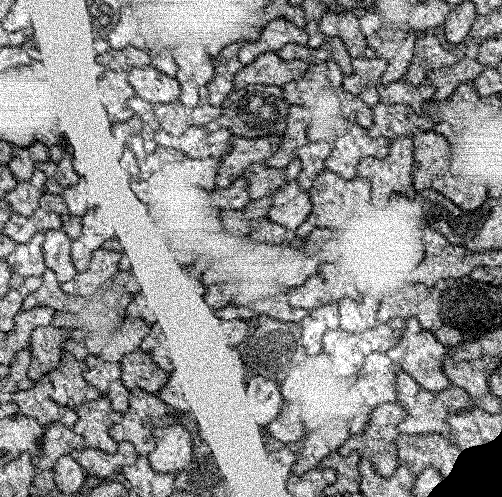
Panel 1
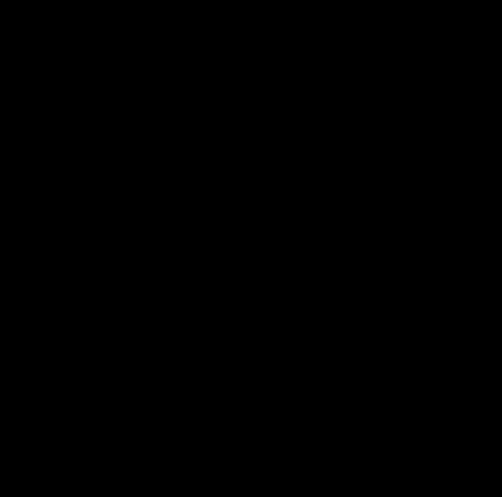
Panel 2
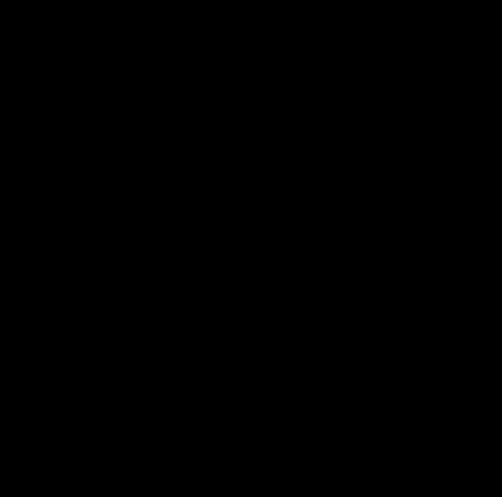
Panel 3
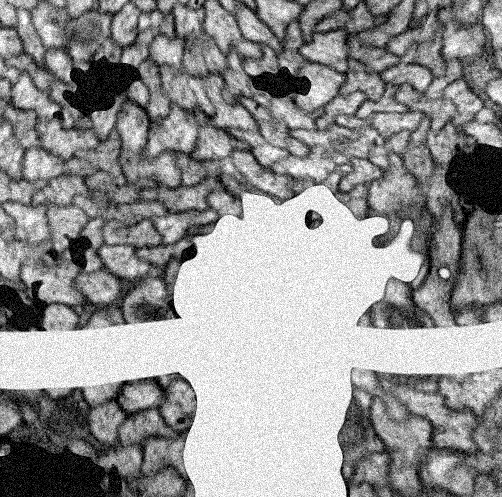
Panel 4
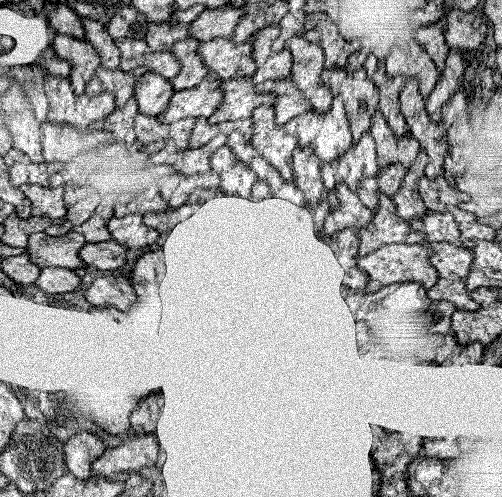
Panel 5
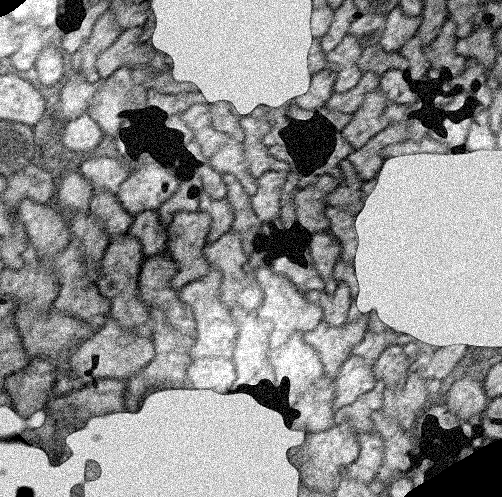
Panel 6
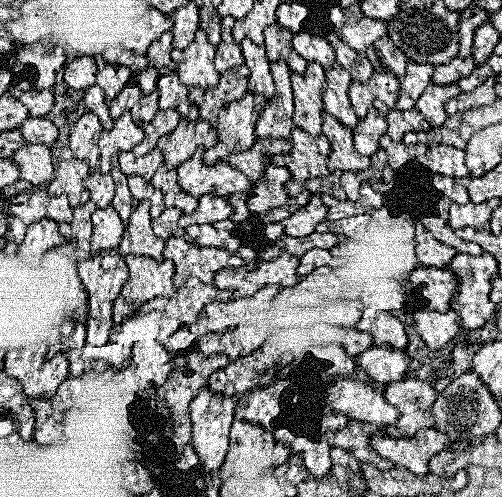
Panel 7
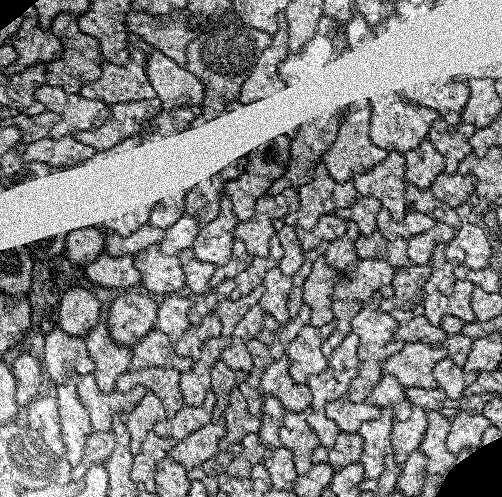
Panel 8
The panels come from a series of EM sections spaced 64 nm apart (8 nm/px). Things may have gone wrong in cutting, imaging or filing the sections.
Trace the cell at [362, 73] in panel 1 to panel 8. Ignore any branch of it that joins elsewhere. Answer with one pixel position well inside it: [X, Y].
[452, 189]

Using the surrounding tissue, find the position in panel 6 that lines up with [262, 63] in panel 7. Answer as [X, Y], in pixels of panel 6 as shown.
[415, 145]

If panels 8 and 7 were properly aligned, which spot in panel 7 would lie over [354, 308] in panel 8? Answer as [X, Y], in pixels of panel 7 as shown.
[238, 157]

